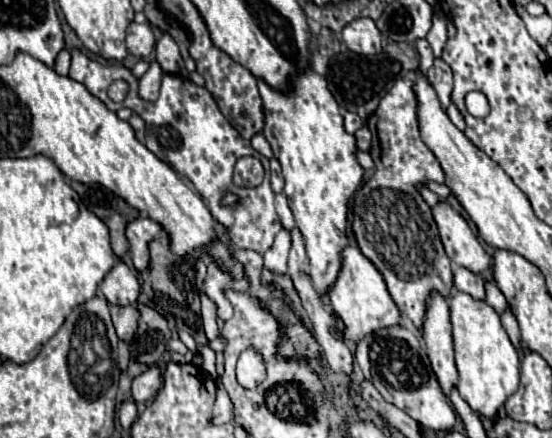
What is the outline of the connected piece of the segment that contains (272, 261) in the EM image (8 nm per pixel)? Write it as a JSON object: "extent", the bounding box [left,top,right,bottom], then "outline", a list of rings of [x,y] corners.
{"extent":[264,229,290,275],"outline":[[[282,229],[270,251],[264,253],[264,267],[276,275],[284,275],[288,271],[288,251],[290,251],[290,233]]]}

